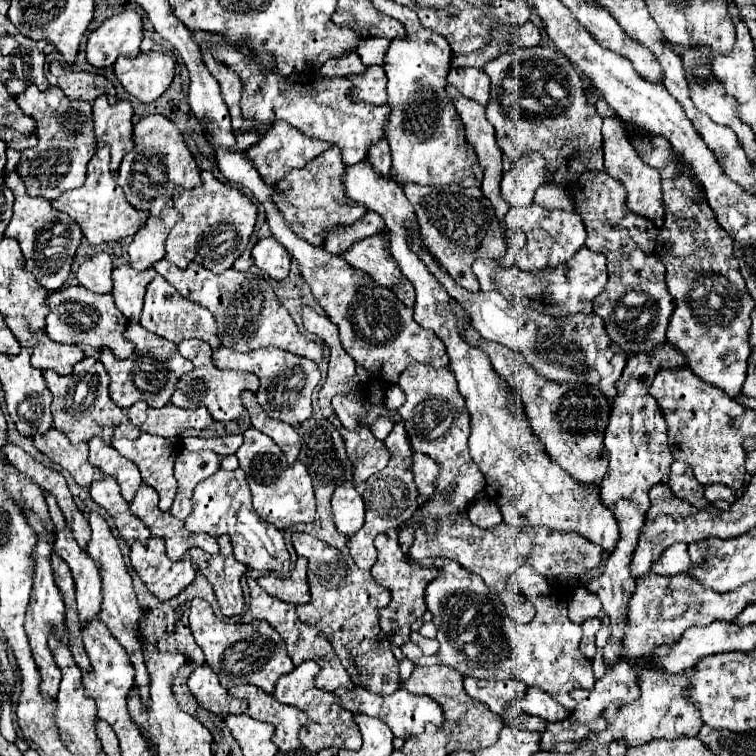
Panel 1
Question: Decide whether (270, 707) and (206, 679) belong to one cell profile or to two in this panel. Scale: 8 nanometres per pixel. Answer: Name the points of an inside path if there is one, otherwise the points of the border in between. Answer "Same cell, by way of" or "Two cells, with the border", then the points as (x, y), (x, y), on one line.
Two cells, with the border (228, 689), (228, 692), (234, 698), (239, 698), (247, 702), (248, 709), (246, 710), (246, 713)

